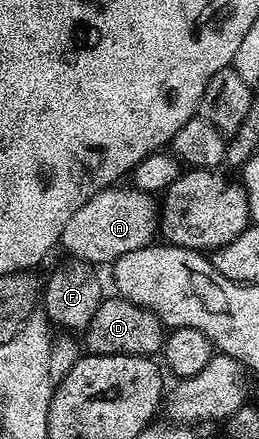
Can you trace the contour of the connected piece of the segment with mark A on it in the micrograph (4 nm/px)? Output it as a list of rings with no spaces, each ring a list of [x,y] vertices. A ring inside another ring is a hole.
[[[109,188],[103,190],[101,194],[95,194],[89,202],[82,204],[82,208],[78,208],[78,212],[74,212],[74,216],[70,216],[70,220],[66,223],[66,228],[62,232],[59,241],[62,250],[64,246],[65,255],[71,256],[73,259],[84,259],[85,262],[91,264],[99,264],[98,262],[111,264],[126,252],[134,252],[138,248],[153,243],[159,229],[157,199],[153,195],[135,188],[127,188],[128,190],[116,189],[120,188]]]

